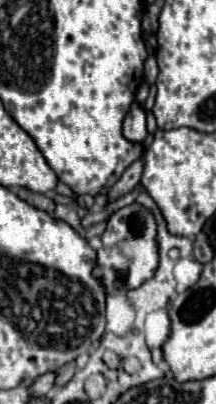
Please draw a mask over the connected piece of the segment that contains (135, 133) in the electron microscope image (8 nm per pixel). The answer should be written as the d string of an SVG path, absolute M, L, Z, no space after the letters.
M134 103L132 109L128 111L128 115L124 119L124 131L122 133L132 143L142 143L146 139L146 135L148 135L148 131L146 131L146 113L138 103Z

